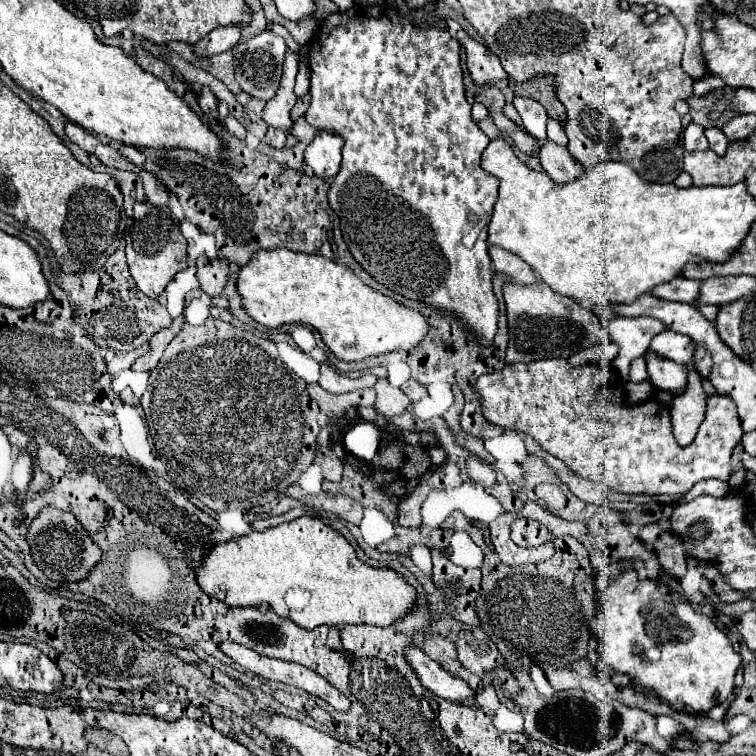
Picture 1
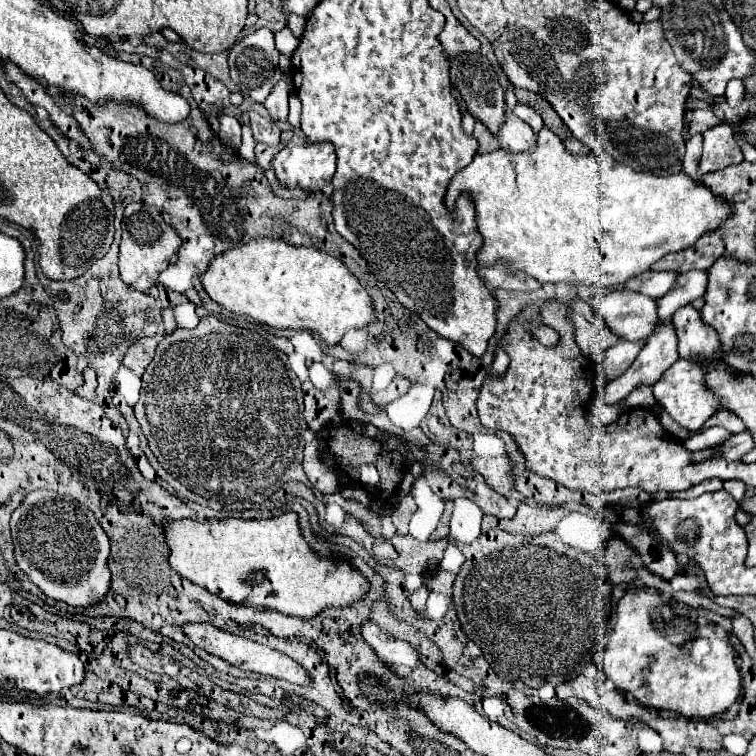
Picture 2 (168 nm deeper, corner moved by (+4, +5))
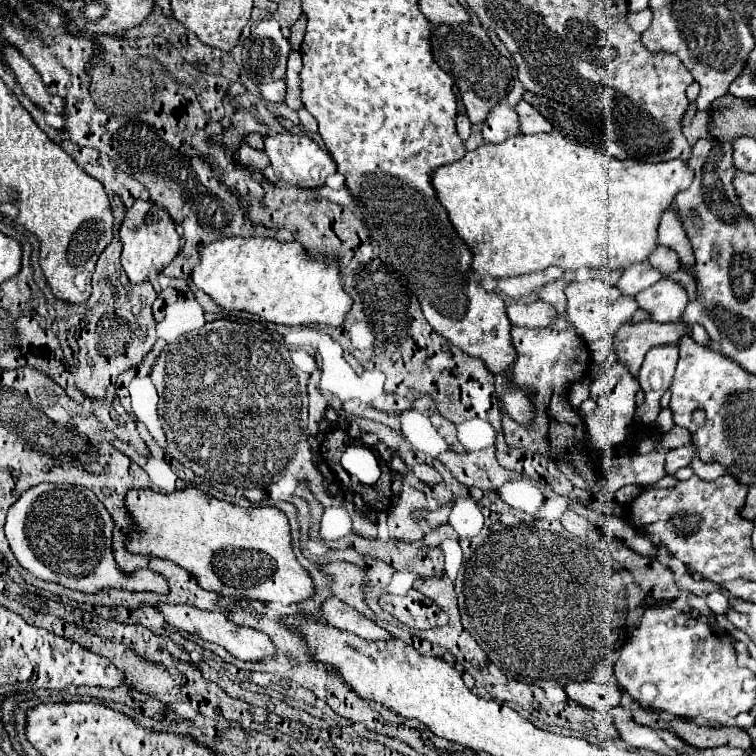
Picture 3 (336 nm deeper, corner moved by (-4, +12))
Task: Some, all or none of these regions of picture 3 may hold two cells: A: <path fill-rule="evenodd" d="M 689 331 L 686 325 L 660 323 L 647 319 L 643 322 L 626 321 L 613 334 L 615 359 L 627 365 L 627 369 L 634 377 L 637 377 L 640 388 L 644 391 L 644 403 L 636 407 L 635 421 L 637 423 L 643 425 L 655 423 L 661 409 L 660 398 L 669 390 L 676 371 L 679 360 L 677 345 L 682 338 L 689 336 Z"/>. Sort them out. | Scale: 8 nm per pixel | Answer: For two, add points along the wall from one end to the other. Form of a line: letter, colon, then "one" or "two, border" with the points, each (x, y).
A: two, border (676, 345), (674, 343), (653, 345), (643, 355), (636, 374), (637, 376)

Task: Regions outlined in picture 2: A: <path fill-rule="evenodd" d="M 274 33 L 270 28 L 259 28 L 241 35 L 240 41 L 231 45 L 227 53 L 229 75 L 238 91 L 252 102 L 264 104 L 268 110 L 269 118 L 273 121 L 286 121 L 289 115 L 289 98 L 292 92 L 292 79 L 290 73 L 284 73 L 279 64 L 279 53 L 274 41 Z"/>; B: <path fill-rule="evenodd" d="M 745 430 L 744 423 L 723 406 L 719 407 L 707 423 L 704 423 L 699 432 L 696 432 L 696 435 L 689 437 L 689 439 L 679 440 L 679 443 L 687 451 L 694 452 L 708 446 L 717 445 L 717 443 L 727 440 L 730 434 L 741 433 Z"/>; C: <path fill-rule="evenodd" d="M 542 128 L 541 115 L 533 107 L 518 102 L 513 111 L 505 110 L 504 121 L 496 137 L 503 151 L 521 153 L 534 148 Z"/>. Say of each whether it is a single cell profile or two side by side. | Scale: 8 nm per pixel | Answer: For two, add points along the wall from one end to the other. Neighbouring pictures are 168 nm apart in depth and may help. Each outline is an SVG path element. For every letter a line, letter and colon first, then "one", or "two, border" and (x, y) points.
A: two, border (284, 73), (267, 93), (263, 102)
B: two, border (699, 432), (703, 428), (716, 425), (726, 428), (731, 433)
C: two, border (513, 111), (517, 117), (521, 118), (537, 133)

